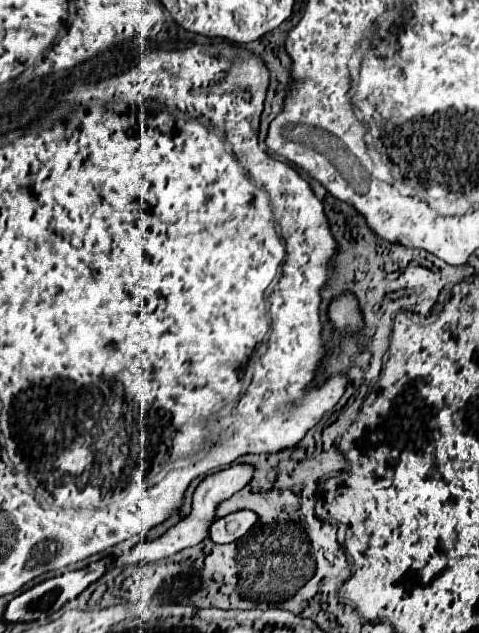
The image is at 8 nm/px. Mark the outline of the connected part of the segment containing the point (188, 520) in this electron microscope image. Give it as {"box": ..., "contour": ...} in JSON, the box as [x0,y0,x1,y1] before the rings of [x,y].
{"box":[133,465,253,563],"contour":[[[229,465],[227,469],[213,473],[209,477],[205,477],[199,487],[193,493],[193,509],[191,513],[177,523],[175,527],[171,527],[167,533],[163,533],[157,541],[143,541],[139,547],[133,549],[133,563],[151,563],[151,561],[159,561],[163,557],[171,557],[187,547],[199,545],[207,535],[209,535],[209,527],[215,521],[215,509],[221,501],[229,499],[233,493],[237,493],[239,489],[243,489],[249,483],[249,477],[253,475],[253,467],[251,465]]]}

